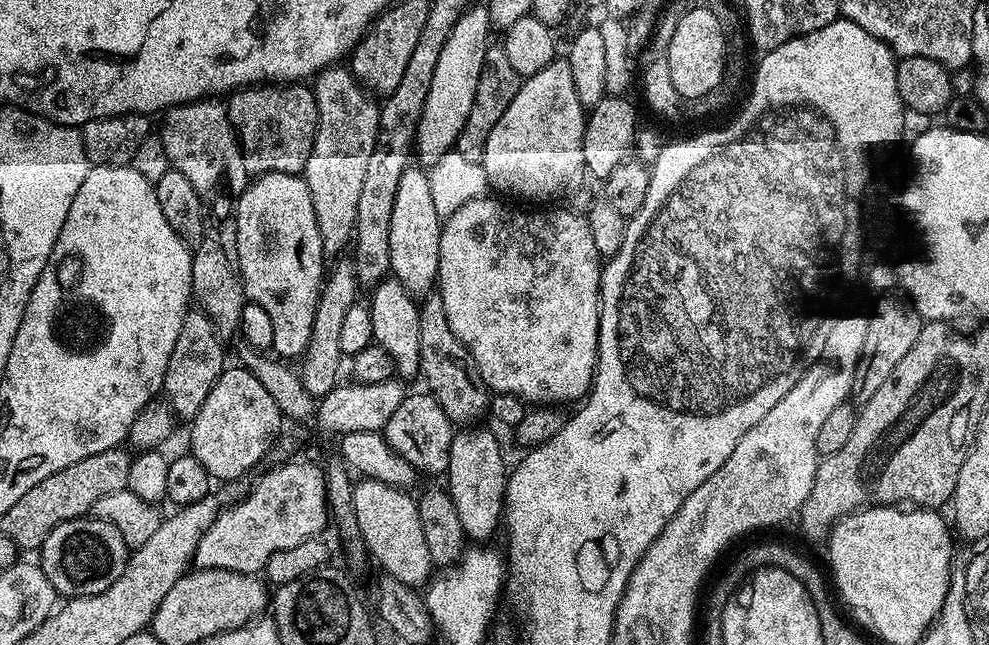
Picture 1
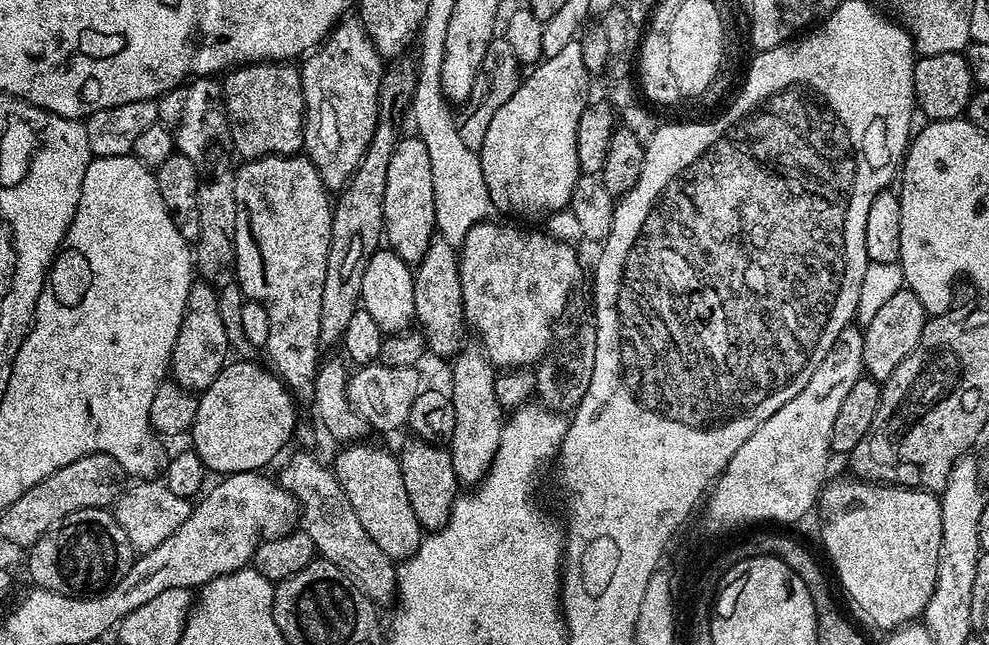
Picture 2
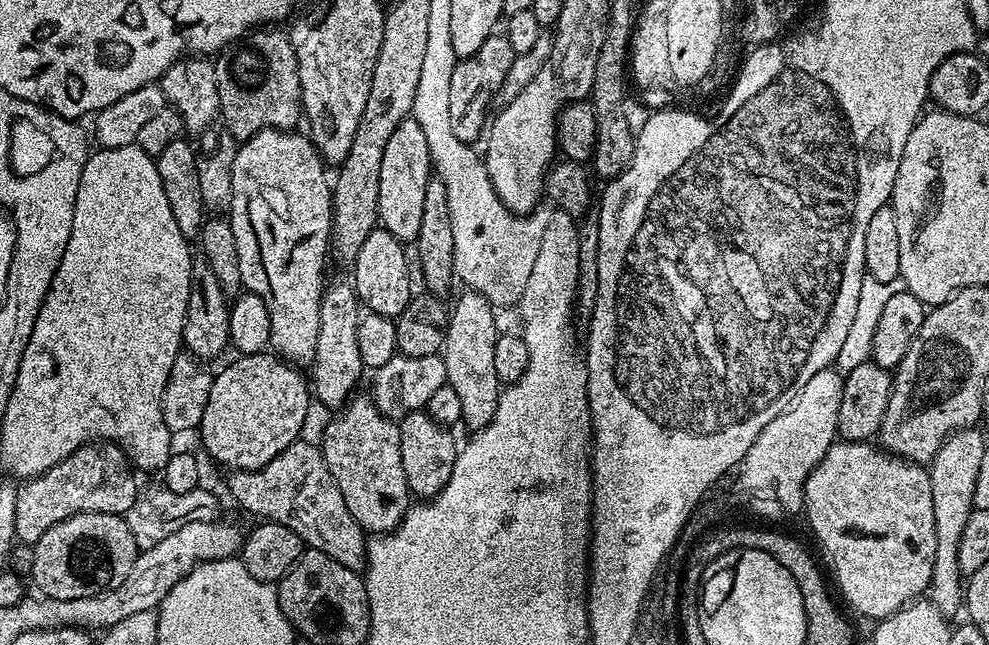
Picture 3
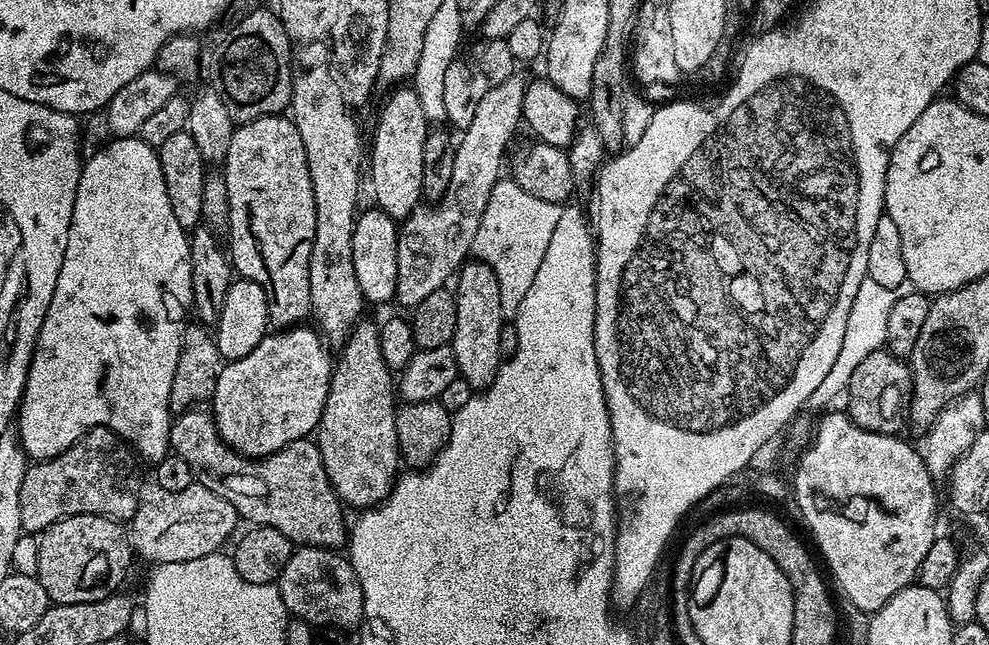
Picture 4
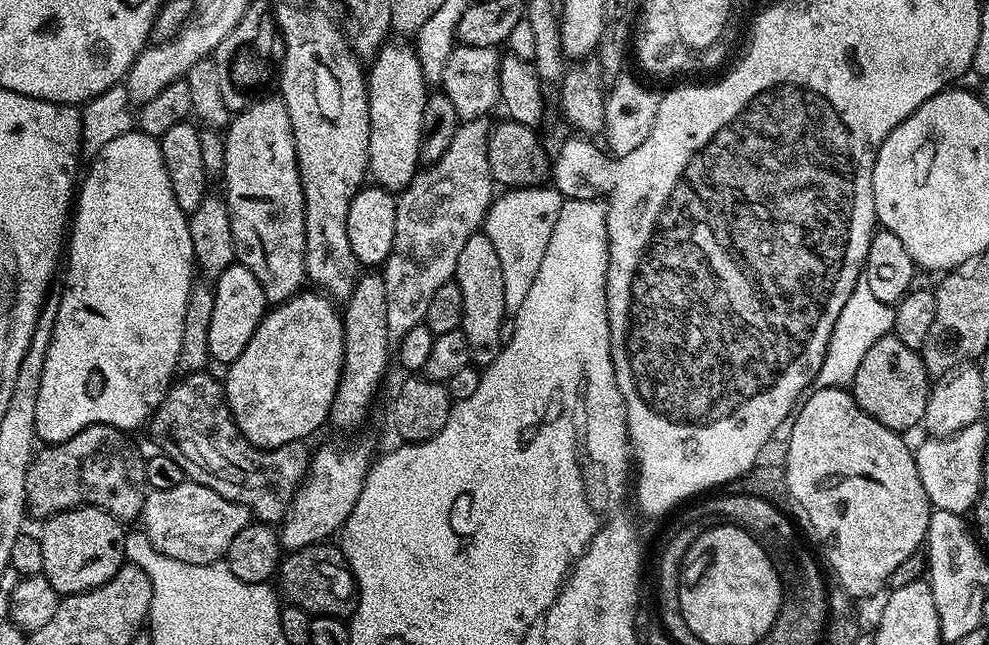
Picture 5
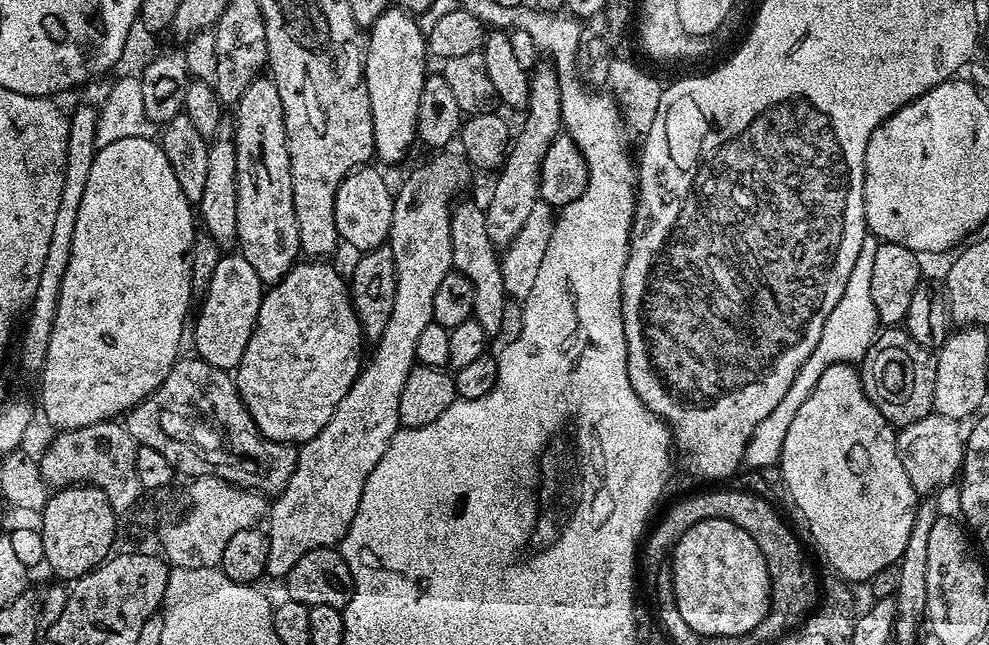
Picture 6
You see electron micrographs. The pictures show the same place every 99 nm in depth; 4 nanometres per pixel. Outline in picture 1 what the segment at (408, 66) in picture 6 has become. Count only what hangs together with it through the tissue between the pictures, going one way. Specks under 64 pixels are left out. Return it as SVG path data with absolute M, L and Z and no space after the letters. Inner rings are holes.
M409 166L399 179L390 221L389 266L391 275L406 286L411 296L423 298L437 287L440 278L440 230L442 217L434 210L428 172Z

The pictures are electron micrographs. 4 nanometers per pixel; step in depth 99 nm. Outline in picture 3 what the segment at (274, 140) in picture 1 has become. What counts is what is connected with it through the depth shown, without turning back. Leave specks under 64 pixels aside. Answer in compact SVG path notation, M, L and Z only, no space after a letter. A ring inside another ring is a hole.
M261 26L245 35L242 42L237 42L215 57L214 78L218 78L218 102L220 116L226 127L227 135L238 142L249 140L267 128L292 130L302 120L302 90L298 78L298 58L287 31L279 32L276 26Z

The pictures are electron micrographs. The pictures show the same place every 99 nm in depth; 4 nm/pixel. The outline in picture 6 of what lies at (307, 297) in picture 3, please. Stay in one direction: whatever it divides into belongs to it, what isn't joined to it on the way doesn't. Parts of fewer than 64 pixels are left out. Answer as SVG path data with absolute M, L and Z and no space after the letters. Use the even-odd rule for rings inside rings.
M258 78L246 86L242 98L234 105L236 122L236 153L238 154L238 245L239 255L254 266L265 286L279 282L298 263L301 255L298 238L298 218L294 218L294 190L290 186L290 154L284 129L282 98L278 98L278 86L270 78Z

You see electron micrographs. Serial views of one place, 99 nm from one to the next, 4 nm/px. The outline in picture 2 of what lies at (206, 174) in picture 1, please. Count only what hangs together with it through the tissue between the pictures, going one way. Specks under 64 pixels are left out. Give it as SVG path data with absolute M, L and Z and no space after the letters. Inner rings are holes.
M192 78L159 97L159 123L170 130L176 143L176 151L186 154L186 158L200 162L212 144L228 130L228 116L224 112L224 90L216 78Z

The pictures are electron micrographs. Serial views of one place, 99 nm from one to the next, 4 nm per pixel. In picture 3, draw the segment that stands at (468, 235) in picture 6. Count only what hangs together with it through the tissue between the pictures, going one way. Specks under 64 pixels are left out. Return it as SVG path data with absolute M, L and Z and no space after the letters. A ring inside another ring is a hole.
M461 291L456 305L453 303L448 317L448 329L442 355L448 382L458 394L462 405L460 419L468 430L479 430L488 425L494 418L494 410L498 410L502 385L494 370L494 342L498 335L496 328L497 309L481 292Z

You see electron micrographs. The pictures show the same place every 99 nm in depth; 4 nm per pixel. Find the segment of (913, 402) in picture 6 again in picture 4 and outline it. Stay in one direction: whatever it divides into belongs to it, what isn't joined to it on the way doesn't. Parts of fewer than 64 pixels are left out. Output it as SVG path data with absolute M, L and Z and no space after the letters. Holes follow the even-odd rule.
M890 351L866 354L865 360L854 370L846 393L846 411L852 422L866 432L883 436L899 433L900 423L906 420L906 409L912 395L912 369L907 359Z

